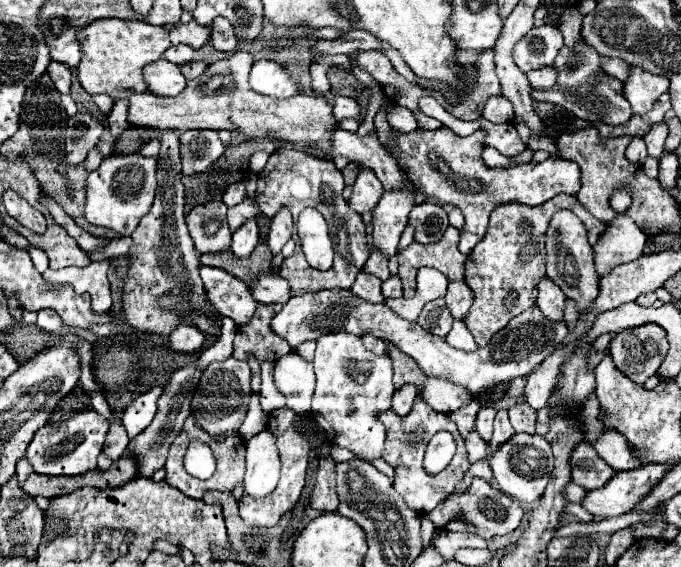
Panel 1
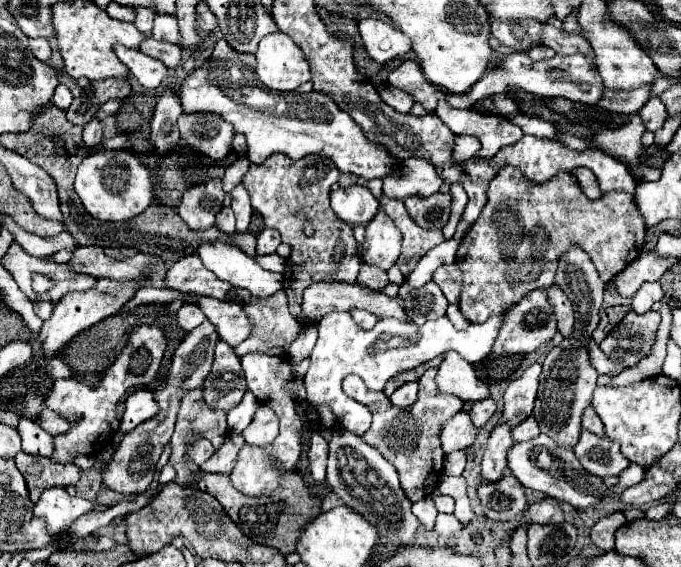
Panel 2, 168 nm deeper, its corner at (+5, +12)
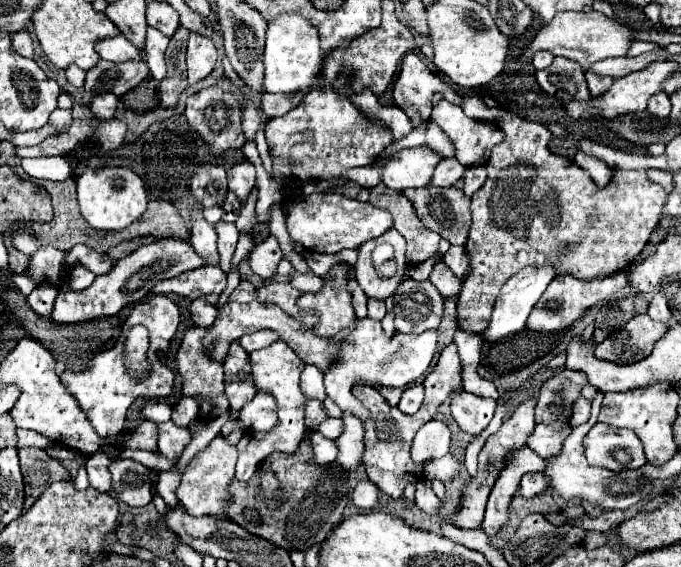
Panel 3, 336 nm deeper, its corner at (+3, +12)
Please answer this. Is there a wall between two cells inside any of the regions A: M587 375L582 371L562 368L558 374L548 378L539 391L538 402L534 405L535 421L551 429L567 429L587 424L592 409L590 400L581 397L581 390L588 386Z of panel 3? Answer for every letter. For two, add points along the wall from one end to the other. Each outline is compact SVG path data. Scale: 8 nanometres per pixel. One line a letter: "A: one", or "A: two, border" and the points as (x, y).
A: two, border (581, 397), (573, 403), (569, 419), (570, 426)

